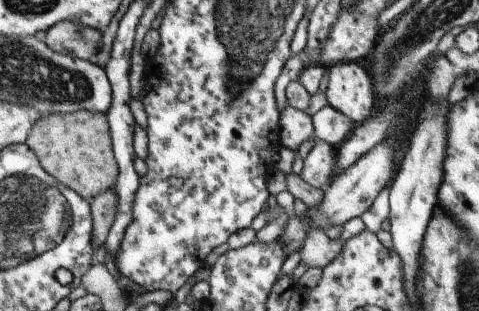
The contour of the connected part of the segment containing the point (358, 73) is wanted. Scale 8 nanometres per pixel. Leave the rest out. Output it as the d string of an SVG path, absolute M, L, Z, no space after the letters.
M352 62L326 68L326 104L345 115L353 125L367 120L373 111L373 93L365 71Z

